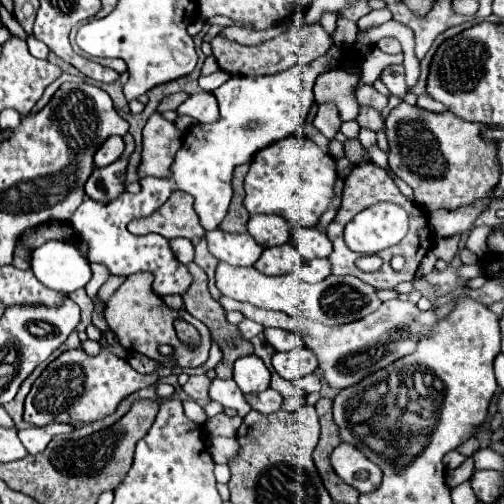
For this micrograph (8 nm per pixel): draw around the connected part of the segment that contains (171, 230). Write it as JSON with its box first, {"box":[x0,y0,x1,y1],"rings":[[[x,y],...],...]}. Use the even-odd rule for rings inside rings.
{"box":[129,190,205,240],"rings":[[[175,190],[169,196],[169,200],[159,208],[159,212],[155,212],[153,216],[131,222],[129,232],[133,232],[133,234],[157,232],[157,234],[165,236],[167,240],[177,238],[177,236],[191,240],[195,236],[205,234],[195,210],[193,210],[193,196],[189,196],[187,192],[181,192],[181,190]]]}

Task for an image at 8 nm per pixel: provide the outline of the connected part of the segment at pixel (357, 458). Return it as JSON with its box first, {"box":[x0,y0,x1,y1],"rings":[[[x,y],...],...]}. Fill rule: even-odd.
{"box":[331,444,381,492],"rings":[[[339,444],[339,448],[331,454],[331,466],[343,482],[359,492],[371,492],[381,484],[381,468],[369,462],[367,456],[353,444]]]}

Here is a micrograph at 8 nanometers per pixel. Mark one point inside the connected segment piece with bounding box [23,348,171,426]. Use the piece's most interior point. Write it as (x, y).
(76, 388)

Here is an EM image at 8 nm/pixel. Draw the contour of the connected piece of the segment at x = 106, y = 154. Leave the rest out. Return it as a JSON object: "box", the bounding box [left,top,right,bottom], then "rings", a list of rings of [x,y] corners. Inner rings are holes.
{"box":[95,136,125,166],"rings":[[[109,136],[101,148],[95,152],[95,166],[107,166],[115,162],[125,150],[125,142],[121,136]]]}

